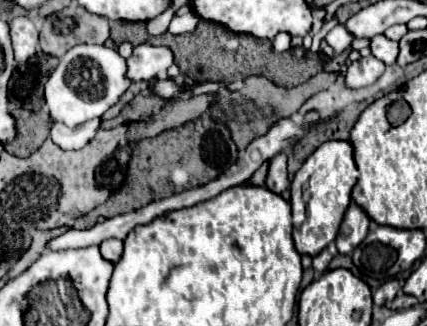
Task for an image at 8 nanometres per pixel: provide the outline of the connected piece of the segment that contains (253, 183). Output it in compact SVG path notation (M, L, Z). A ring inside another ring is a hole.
M269 161L263 163L263 167L259 167L259 171L255 171L255 175L251 175L251 179L243 181L243 185L247 185L247 187L261 187L261 185L265 185L267 167L269 167Z

